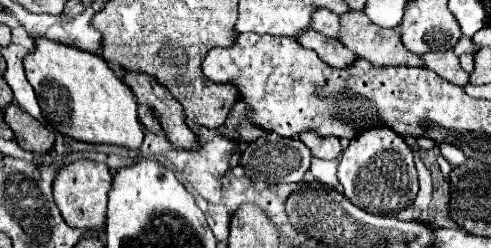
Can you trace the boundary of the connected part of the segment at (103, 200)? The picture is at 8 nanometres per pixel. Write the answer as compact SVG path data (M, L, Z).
M75 160L57 172L53 180L53 198L55 204L63 216L63 220L69 226L85 228L87 232L99 230L105 224L105 212L107 212L107 192L111 188L111 172L103 162L93 160Z

